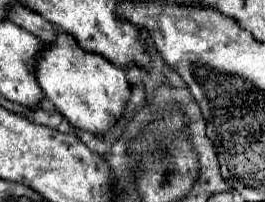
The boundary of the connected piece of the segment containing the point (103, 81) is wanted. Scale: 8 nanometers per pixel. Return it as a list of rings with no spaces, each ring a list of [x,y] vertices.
[[[59,33],[59,37],[45,45],[39,53],[35,63],[35,79],[45,97],[71,125],[95,135],[101,135],[113,127],[129,99],[129,81],[125,71],[119,65],[109,63],[105,57],[81,49],[67,33]]]

